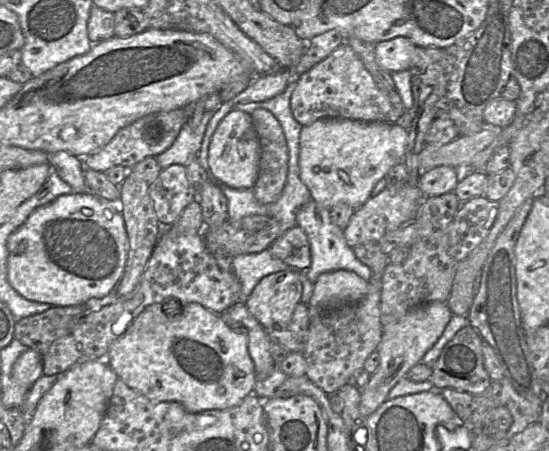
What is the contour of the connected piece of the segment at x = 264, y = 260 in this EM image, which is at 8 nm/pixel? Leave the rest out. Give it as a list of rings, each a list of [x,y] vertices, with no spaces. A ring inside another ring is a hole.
[[[269,248],[259,253],[235,256],[231,261],[232,273],[241,285],[238,302],[244,303],[262,278],[277,272],[297,270],[274,257]]]

